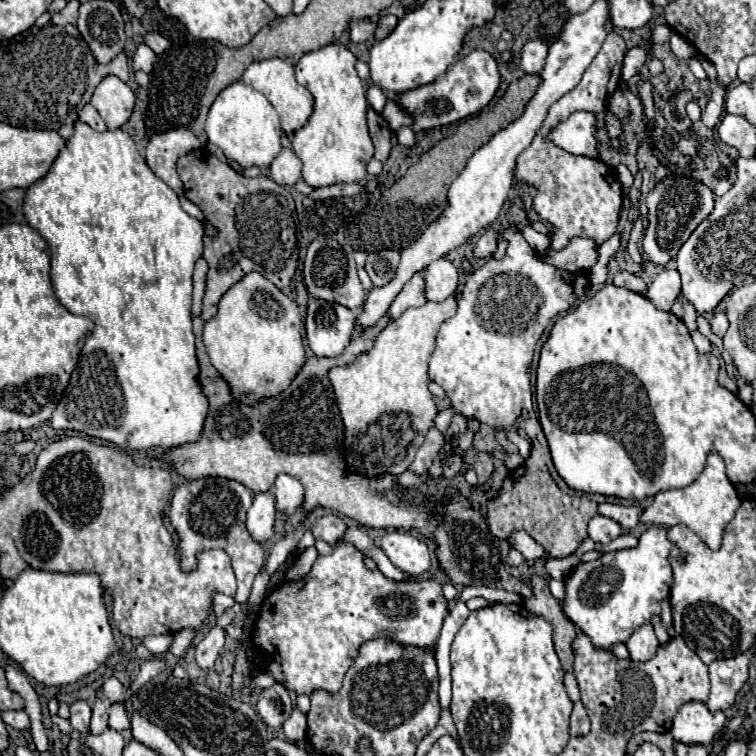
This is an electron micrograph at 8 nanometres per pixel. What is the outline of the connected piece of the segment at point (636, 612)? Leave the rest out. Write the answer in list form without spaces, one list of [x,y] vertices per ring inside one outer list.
[[[653,526],[639,536],[635,548],[607,552],[593,562],[577,564],[565,578],[563,612],[575,628],[589,636],[595,648],[611,650],[619,642],[625,644],[639,626],[651,622],[651,616],[661,614],[661,604],[669,598],[673,586],[673,570],[669,564],[671,546],[667,528]]]

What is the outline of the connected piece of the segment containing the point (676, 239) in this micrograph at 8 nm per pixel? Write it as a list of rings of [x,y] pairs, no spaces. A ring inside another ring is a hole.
[[[667,176],[661,182],[657,182],[649,194],[647,194],[647,208],[649,208],[649,226],[643,236],[641,250],[643,254],[657,266],[665,266],[669,260],[673,260],[679,252],[679,248],[687,242],[691,232],[705,220],[713,208],[715,198],[709,186],[705,186],[701,180],[693,180],[687,176]]]

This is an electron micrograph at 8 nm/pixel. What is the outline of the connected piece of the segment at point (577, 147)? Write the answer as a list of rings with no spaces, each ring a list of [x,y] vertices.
[[[575,112],[567,120],[553,126],[547,132],[547,140],[571,154],[595,158],[597,156],[595,130],[597,130],[595,116],[591,112]]]

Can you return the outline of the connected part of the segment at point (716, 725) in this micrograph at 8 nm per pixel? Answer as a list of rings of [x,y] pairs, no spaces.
[[[703,702],[683,704],[673,720],[671,736],[683,744],[711,746],[717,732],[725,726],[725,714],[711,714]]]

